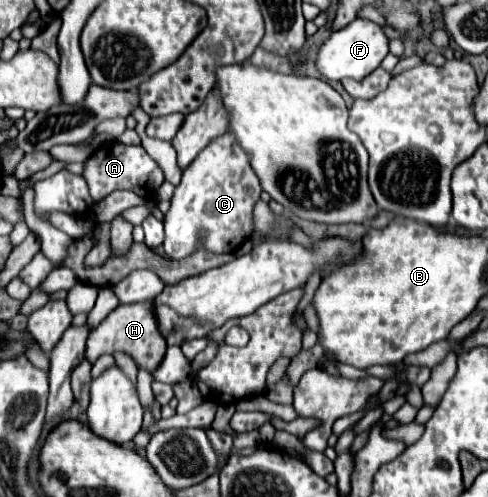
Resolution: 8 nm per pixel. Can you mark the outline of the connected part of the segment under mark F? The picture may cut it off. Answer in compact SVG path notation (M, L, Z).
M357 18L345 30L333 32L327 40L323 40L317 52L317 68L327 80L343 80L343 78L361 80L367 74L371 74L387 54L389 54L389 38L385 36L383 28L371 20Z

